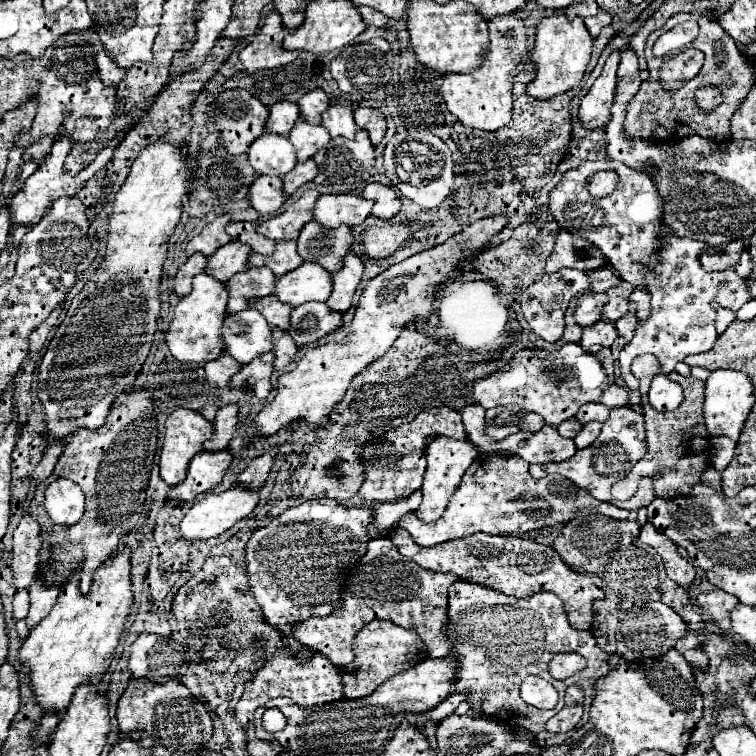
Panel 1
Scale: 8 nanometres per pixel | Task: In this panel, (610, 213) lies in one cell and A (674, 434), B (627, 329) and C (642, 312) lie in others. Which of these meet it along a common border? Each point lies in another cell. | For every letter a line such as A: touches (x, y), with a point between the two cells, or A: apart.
A: touches (666, 410)
B: touches (634, 333)
C: touches (649, 302)

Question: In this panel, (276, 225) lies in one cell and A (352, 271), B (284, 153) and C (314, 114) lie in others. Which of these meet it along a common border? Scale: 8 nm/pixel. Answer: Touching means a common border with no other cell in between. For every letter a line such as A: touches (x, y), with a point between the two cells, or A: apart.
A: apart
B: apart
C: apart

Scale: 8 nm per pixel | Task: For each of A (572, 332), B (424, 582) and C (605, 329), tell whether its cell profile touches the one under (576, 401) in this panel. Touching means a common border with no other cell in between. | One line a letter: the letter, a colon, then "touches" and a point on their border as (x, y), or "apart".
A: touches (570, 342)
B: apart
C: touches (583, 347)

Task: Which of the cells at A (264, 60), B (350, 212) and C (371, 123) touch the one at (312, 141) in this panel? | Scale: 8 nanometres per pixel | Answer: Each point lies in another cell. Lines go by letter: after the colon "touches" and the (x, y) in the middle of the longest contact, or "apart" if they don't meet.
A: apart
B: apart
C: apart

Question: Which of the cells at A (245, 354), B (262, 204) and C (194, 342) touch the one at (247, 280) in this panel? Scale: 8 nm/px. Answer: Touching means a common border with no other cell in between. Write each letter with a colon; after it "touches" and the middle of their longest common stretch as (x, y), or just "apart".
A: touches (238, 312)
B: apart
C: touches (228, 297)

